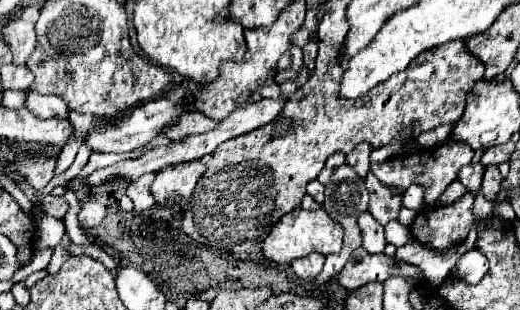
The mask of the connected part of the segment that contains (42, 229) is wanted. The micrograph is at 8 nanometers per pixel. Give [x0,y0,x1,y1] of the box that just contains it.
[33,216,65,250]

